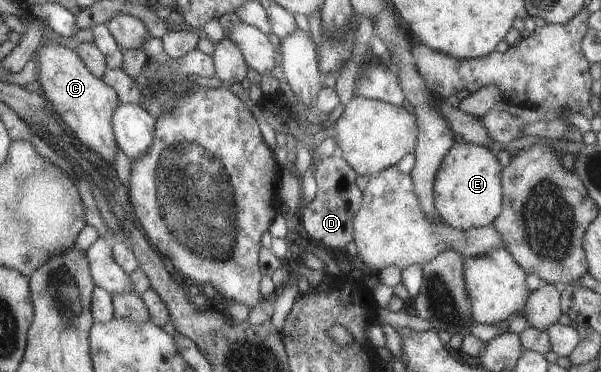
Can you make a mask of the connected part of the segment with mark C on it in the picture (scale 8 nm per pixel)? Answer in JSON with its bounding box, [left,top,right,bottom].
[37,41,120,164]

